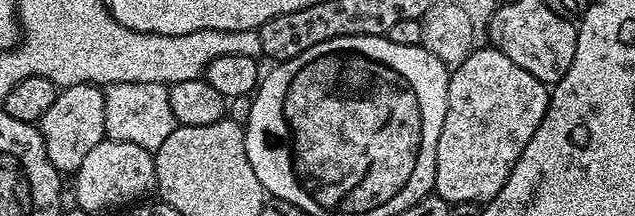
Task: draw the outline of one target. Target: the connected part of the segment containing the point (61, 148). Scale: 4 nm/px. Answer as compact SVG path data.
M78 83L72 87L62 88L56 94L53 105L38 121L39 134L43 136L43 152L47 160L60 173L78 171L81 161L85 159L93 145L102 143L105 129L105 97L104 88L93 83Z

